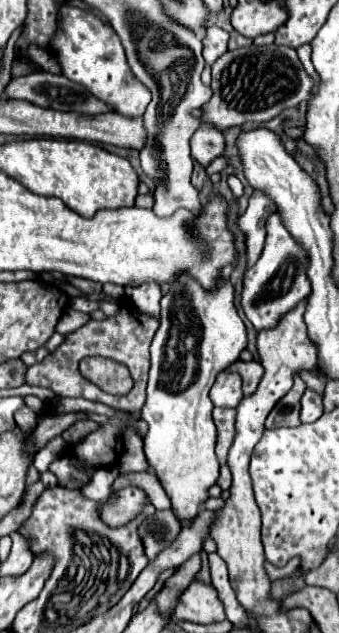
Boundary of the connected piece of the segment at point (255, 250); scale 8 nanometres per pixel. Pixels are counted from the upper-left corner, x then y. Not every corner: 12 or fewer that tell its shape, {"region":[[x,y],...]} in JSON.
{"region":[[253,192],[239,228],[247,236],[247,264],[265,246],[265,222],[275,214],[265,194]]}

